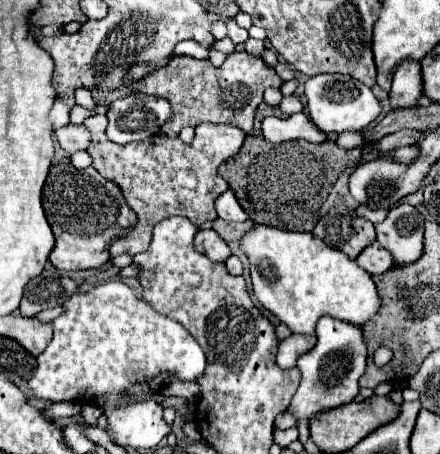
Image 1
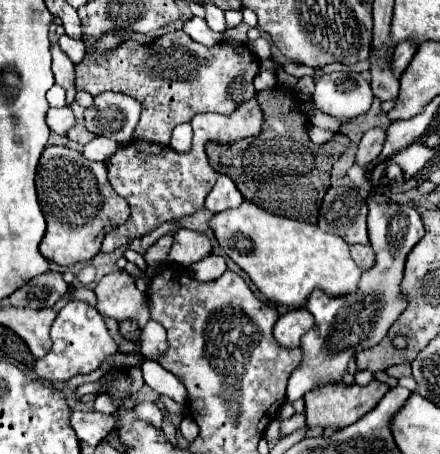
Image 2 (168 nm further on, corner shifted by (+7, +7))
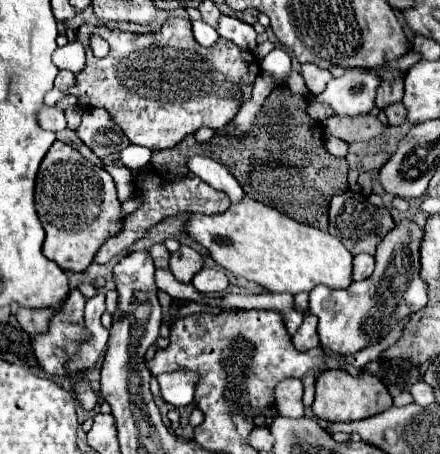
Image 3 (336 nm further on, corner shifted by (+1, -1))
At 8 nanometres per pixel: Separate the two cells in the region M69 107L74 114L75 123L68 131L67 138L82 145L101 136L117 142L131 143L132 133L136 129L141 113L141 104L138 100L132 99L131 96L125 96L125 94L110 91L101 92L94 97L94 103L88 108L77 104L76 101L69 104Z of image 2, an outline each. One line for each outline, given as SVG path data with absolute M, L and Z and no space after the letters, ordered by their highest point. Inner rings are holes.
M110 91L94 97L92 106L85 108L84 125L96 137L105 136L122 143L131 143L138 124L141 104L125 94Z
M76 101L73 104L69 104L69 107L74 114L75 123L73 123L72 128L70 128L70 131L68 131L67 138L82 145L86 145L90 143L91 140L94 140L94 138L97 138L96 135L92 135L91 133L87 132L84 125L85 108L80 104L77 104Z

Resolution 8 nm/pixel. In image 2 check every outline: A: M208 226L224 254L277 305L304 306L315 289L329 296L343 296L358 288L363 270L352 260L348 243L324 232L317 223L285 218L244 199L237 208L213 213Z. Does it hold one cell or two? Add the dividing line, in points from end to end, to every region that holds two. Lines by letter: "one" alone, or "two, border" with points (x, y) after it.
A: one

